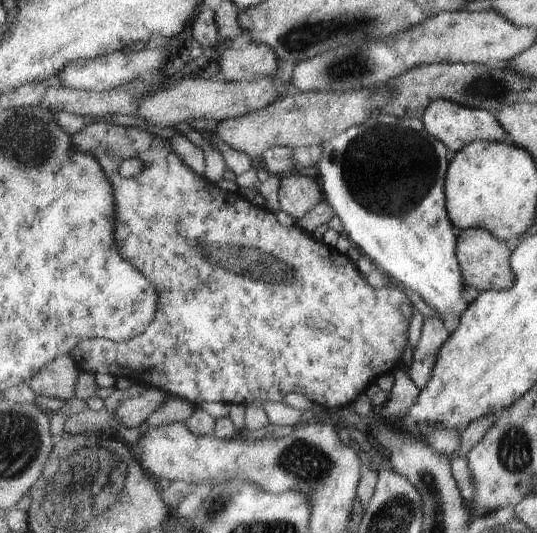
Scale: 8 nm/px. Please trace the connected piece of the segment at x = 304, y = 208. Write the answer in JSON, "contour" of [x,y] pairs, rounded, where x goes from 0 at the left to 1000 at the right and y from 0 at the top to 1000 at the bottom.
{"contour":[[[547,323],[523,330],[520,373],[525,398],[555,415],[572,405],[605,370],[587,336]]]}

